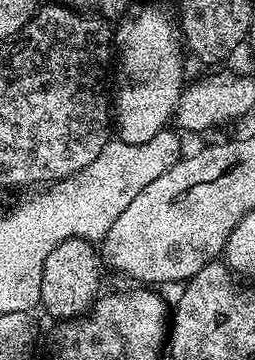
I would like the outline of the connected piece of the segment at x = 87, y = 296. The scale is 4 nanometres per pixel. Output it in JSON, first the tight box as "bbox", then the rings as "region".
{"bbox":[40,238,103,320],"region":[[[68,238],[63,240],[43,260],[41,277],[40,309],[45,309],[53,320],[77,318],[85,313],[99,297],[103,262],[95,249],[94,243],[85,238]]]}

